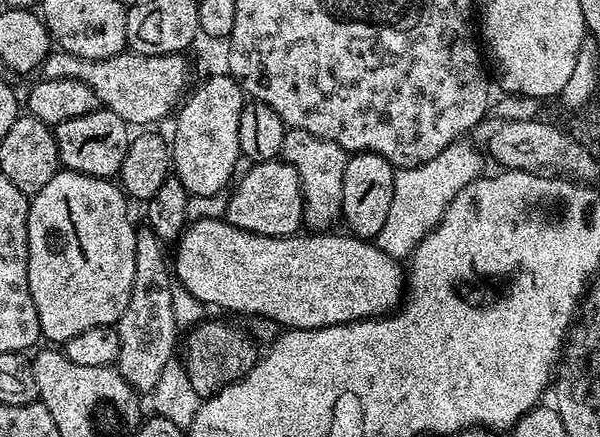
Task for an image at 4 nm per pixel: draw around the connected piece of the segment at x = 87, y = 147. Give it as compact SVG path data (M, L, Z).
M97 108L86 112L86 116L74 116L70 120L62 120L54 129L60 165L63 169L109 180L119 175L122 160L126 160L130 141L130 127L122 120L122 116Z

